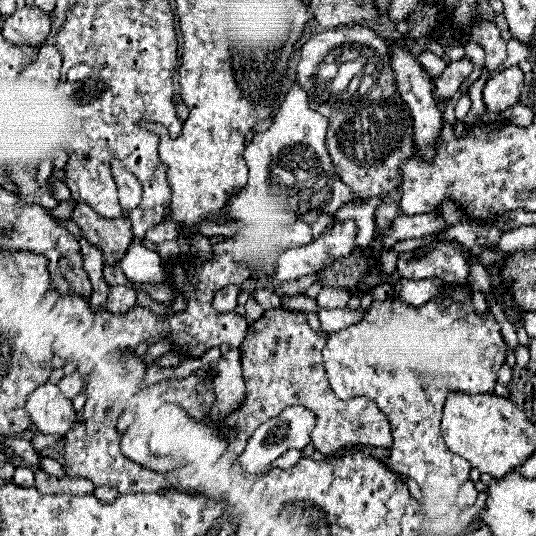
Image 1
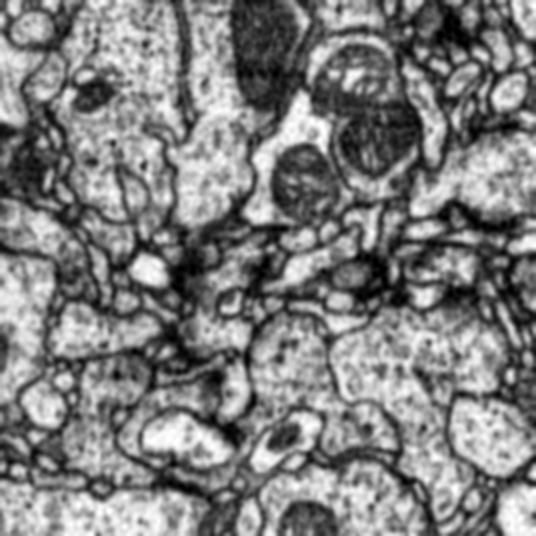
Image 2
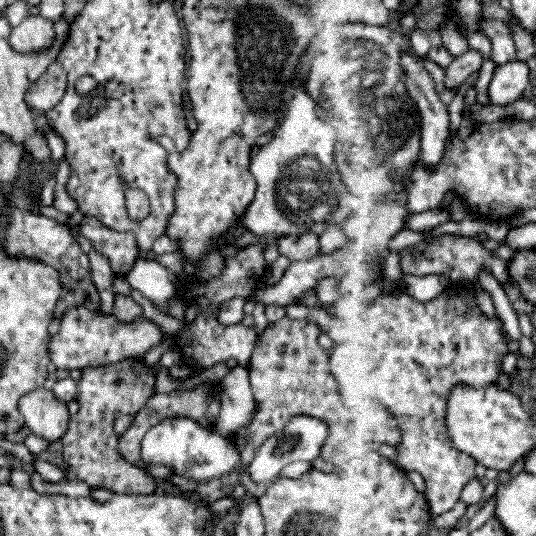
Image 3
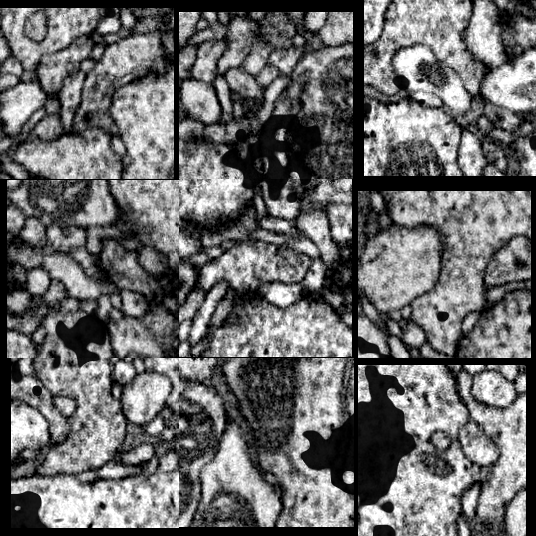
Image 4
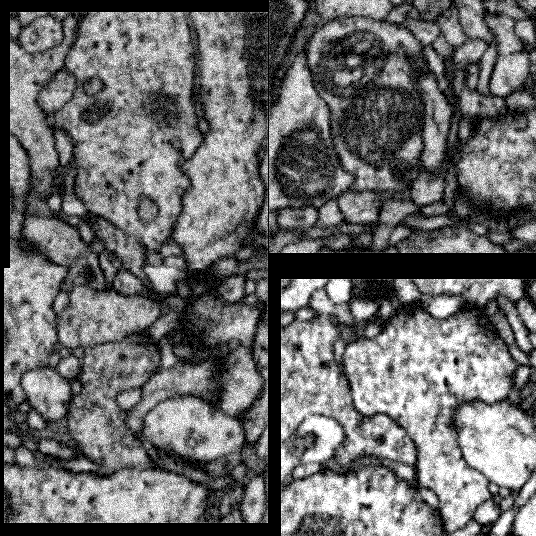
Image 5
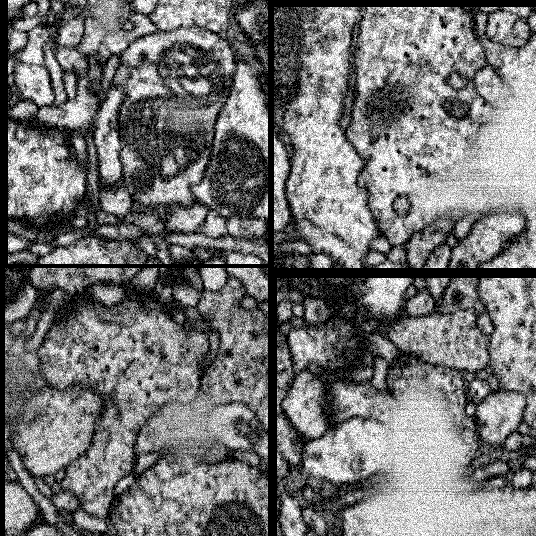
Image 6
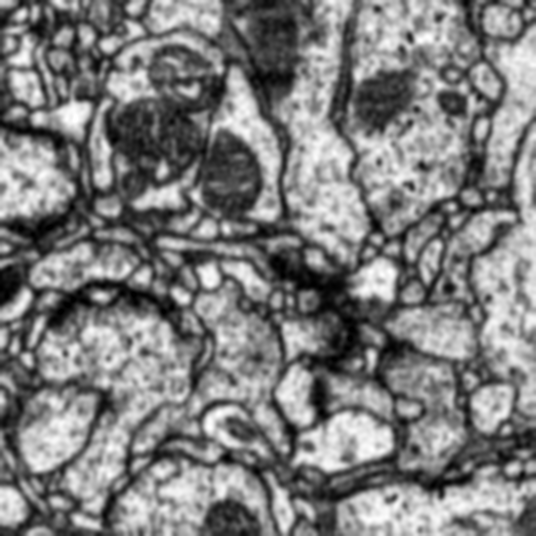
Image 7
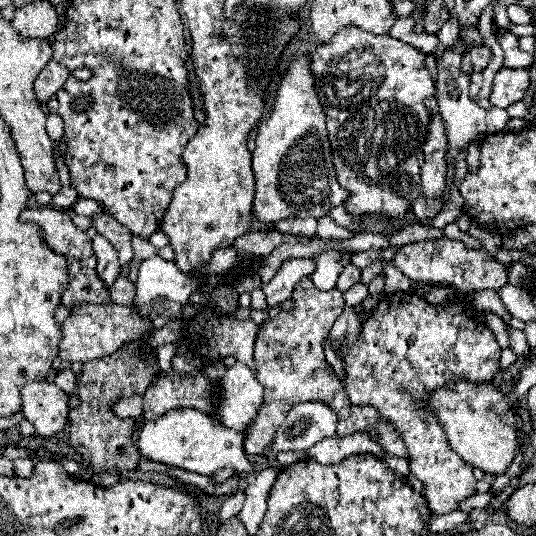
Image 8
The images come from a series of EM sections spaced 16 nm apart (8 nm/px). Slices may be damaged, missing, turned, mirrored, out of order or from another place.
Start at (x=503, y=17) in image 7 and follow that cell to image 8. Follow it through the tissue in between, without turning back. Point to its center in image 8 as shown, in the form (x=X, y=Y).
(x=38, y=21)

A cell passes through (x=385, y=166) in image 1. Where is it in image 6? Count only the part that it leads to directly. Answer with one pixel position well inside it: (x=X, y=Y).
(x=162, y=125)

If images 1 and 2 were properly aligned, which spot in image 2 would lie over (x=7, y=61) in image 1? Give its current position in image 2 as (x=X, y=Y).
(x=13, y=65)

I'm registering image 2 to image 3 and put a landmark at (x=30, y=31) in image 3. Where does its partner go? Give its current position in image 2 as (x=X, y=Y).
(x=29, y=23)

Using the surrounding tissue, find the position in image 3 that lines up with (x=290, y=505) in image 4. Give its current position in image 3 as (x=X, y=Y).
(x=242, y=165)

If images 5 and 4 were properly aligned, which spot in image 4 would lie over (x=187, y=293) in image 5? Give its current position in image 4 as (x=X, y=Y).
(x=178, y=307)

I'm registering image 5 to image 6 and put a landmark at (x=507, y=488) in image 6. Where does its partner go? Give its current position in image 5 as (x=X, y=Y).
(x=39, y=465)

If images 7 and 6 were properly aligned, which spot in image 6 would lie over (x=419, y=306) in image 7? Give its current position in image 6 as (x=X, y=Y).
(x=427, y=316)

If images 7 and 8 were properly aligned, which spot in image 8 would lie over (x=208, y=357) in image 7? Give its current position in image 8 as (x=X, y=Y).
(x=327, y=357)

